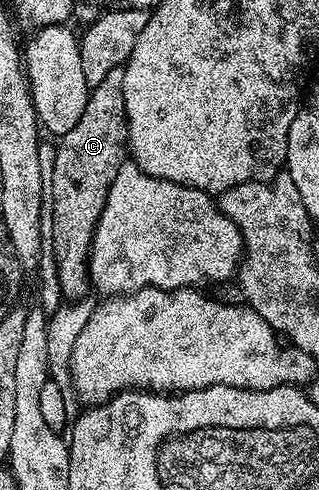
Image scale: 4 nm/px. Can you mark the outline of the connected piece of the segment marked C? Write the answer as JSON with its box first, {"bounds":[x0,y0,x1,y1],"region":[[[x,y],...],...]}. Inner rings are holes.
{"bounds":[51,68,130,299],"region":[[[124,68],[113,69],[107,77],[93,85],[90,91],[90,98],[84,107],[84,111],[80,115],[80,120],[72,123],[72,131],[68,131],[62,137],[57,138],[55,151],[55,162],[52,170],[52,195],[51,195],[51,217],[52,217],[52,247],[55,248],[56,271],[60,281],[60,291],[63,298],[66,299],[82,299],[87,295],[86,292],[91,292],[92,286],[90,283],[90,244],[94,238],[94,228],[100,219],[100,215],[104,211],[104,203],[108,199],[108,191],[112,187],[112,179],[116,179],[116,171],[120,171],[120,167],[127,164],[128,161],[128,142],[130,136],[128,135],[128,119],[126,118],[126,108],[124,107]]]}

